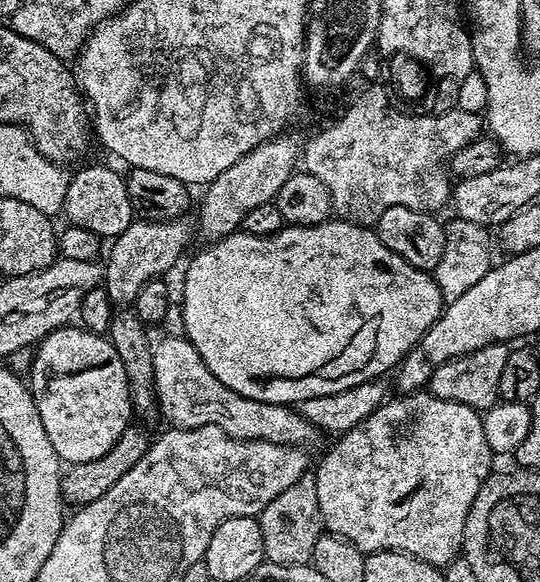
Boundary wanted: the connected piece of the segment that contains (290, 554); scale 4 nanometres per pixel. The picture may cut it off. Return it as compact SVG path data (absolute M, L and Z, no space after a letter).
M307 474L296 478L284 494L272 498L256 518L260 534L264 534L266 560L271 564L309 564L316 542L324 534L320 498L316 498L316 478Z

